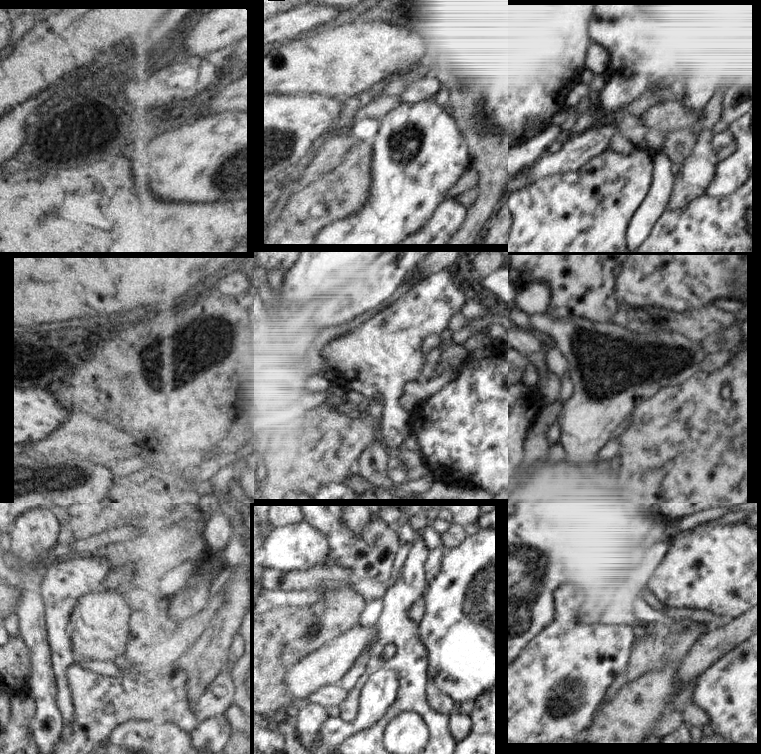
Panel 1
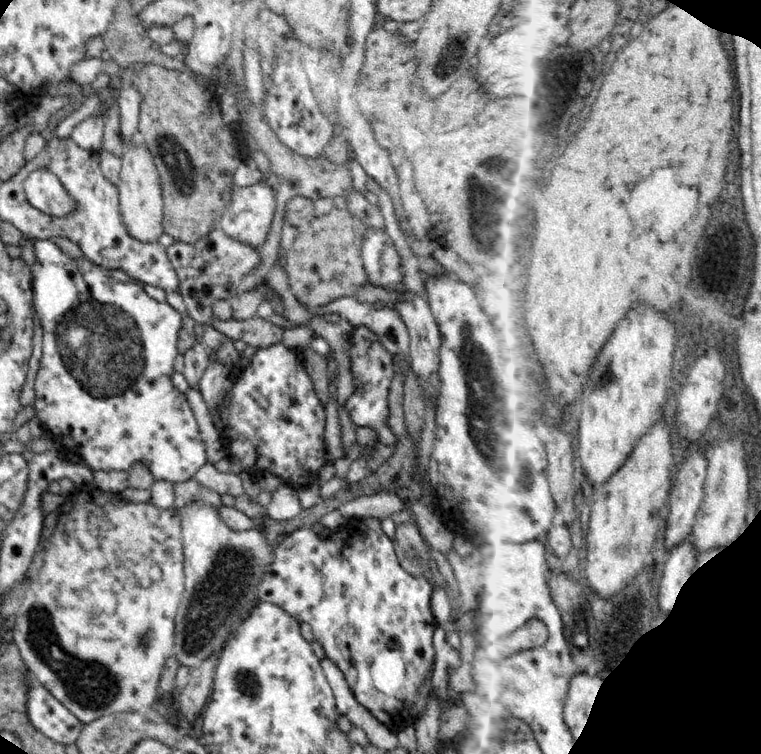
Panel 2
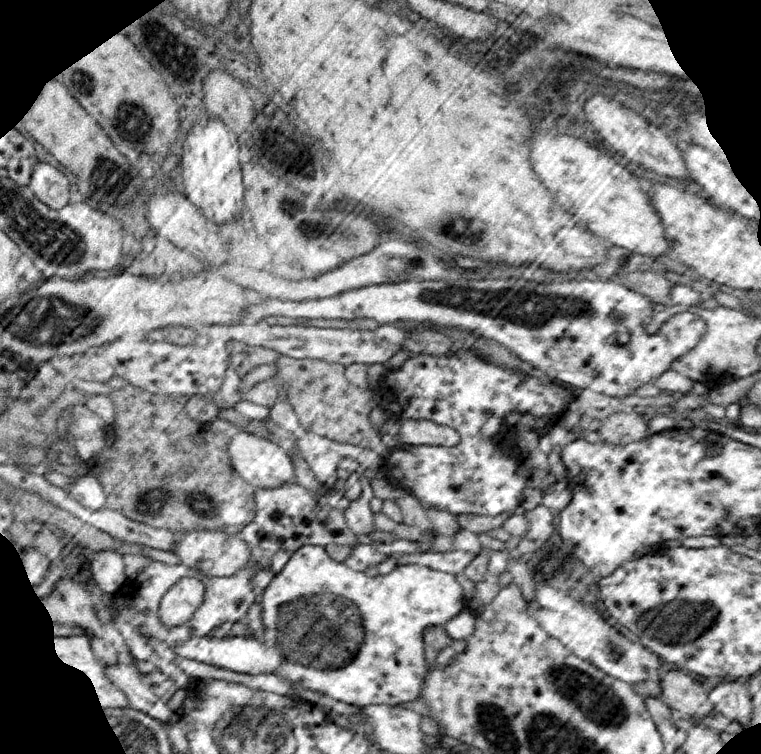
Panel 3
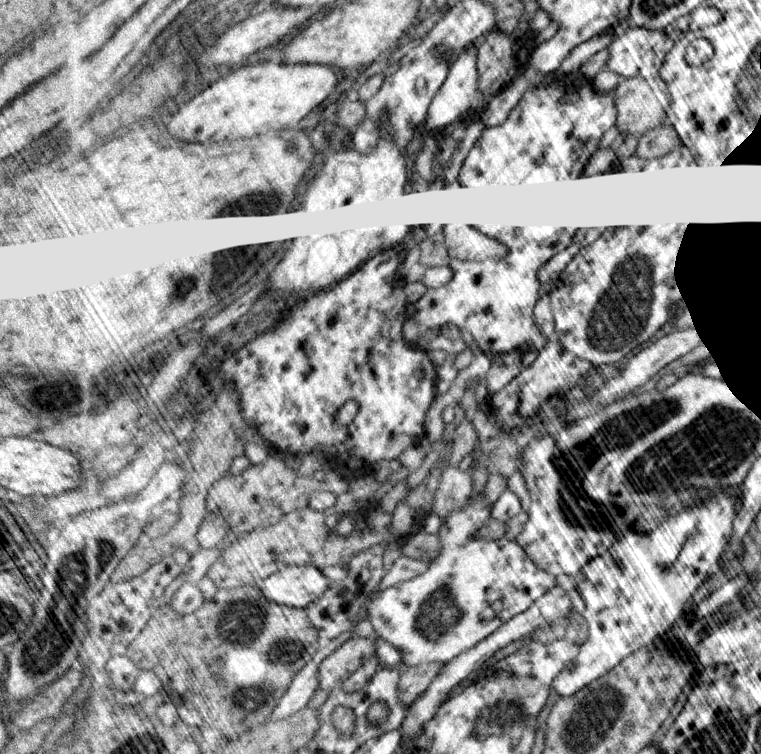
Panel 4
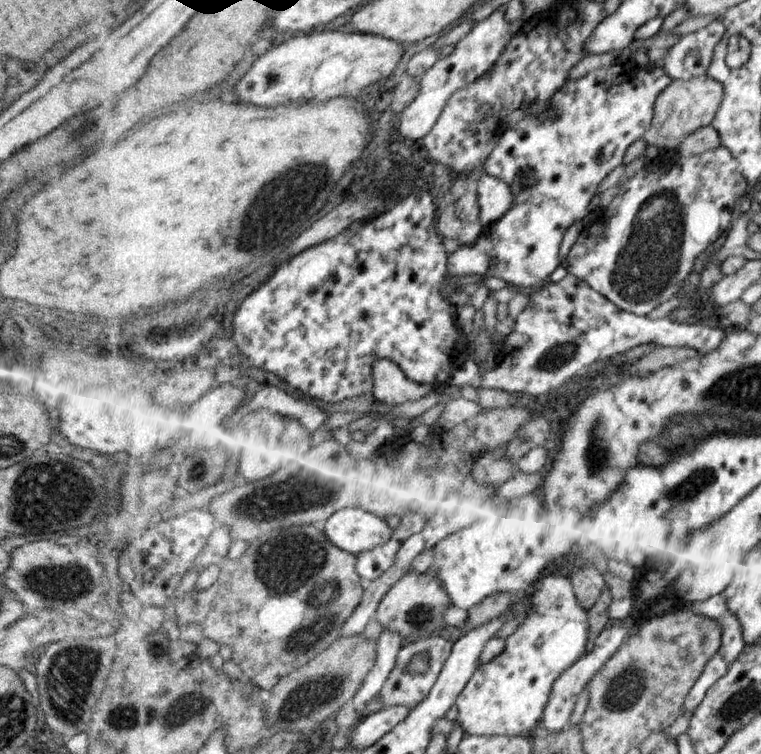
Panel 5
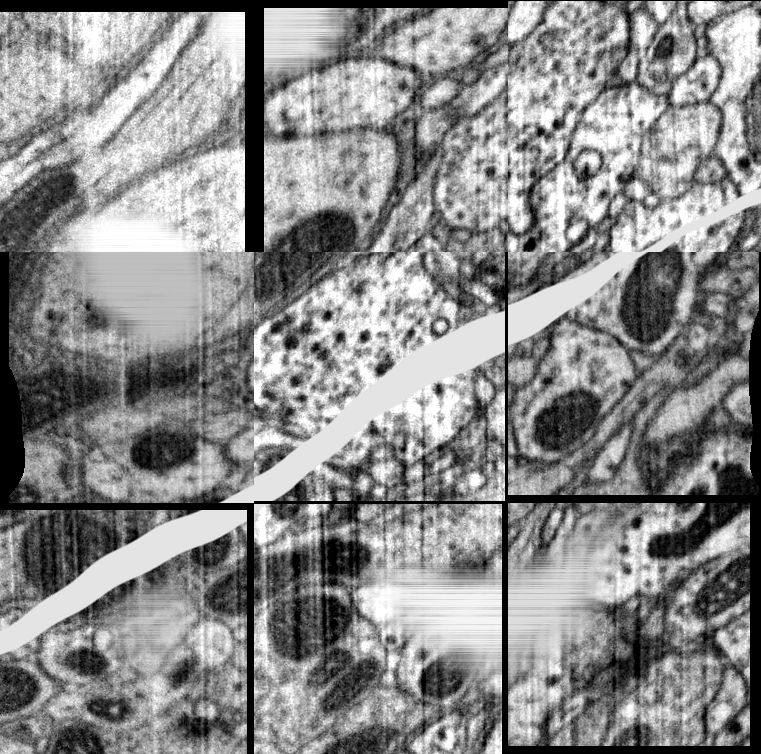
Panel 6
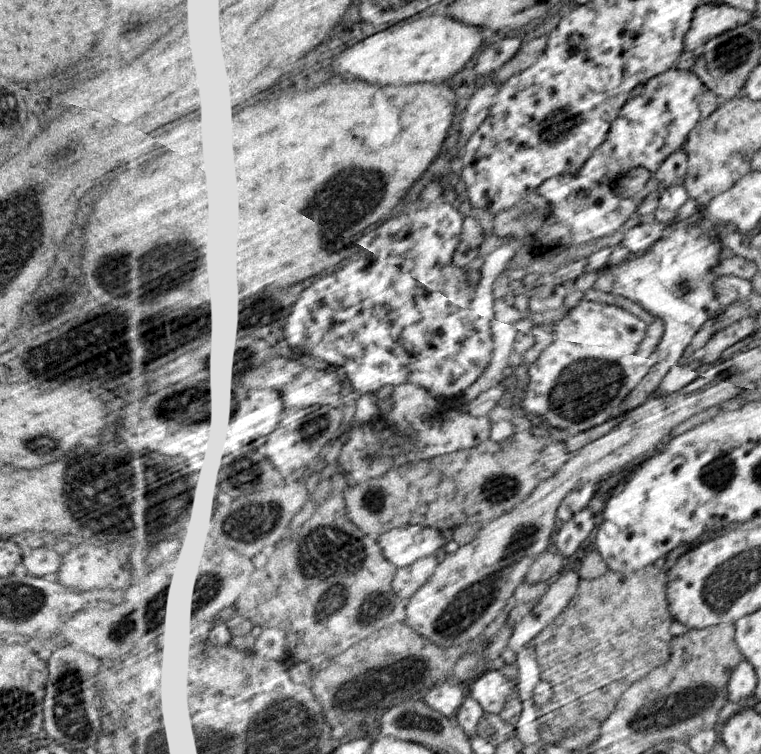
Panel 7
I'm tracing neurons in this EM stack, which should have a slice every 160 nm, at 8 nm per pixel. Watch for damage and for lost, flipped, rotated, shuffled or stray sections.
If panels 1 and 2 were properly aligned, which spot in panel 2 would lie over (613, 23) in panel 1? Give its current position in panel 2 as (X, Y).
(514, 749)

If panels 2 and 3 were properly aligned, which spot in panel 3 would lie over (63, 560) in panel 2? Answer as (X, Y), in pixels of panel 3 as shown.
(502, 750)

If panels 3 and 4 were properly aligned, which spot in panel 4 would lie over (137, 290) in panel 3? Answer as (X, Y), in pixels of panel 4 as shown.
(58, 577)

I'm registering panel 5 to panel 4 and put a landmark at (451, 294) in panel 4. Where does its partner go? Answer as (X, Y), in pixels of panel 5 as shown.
(482, 246)

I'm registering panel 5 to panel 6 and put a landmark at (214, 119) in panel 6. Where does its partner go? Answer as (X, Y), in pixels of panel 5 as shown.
(238, 69)

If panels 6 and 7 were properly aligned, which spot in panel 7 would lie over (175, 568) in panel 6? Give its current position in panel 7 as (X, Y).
(178, 489)

